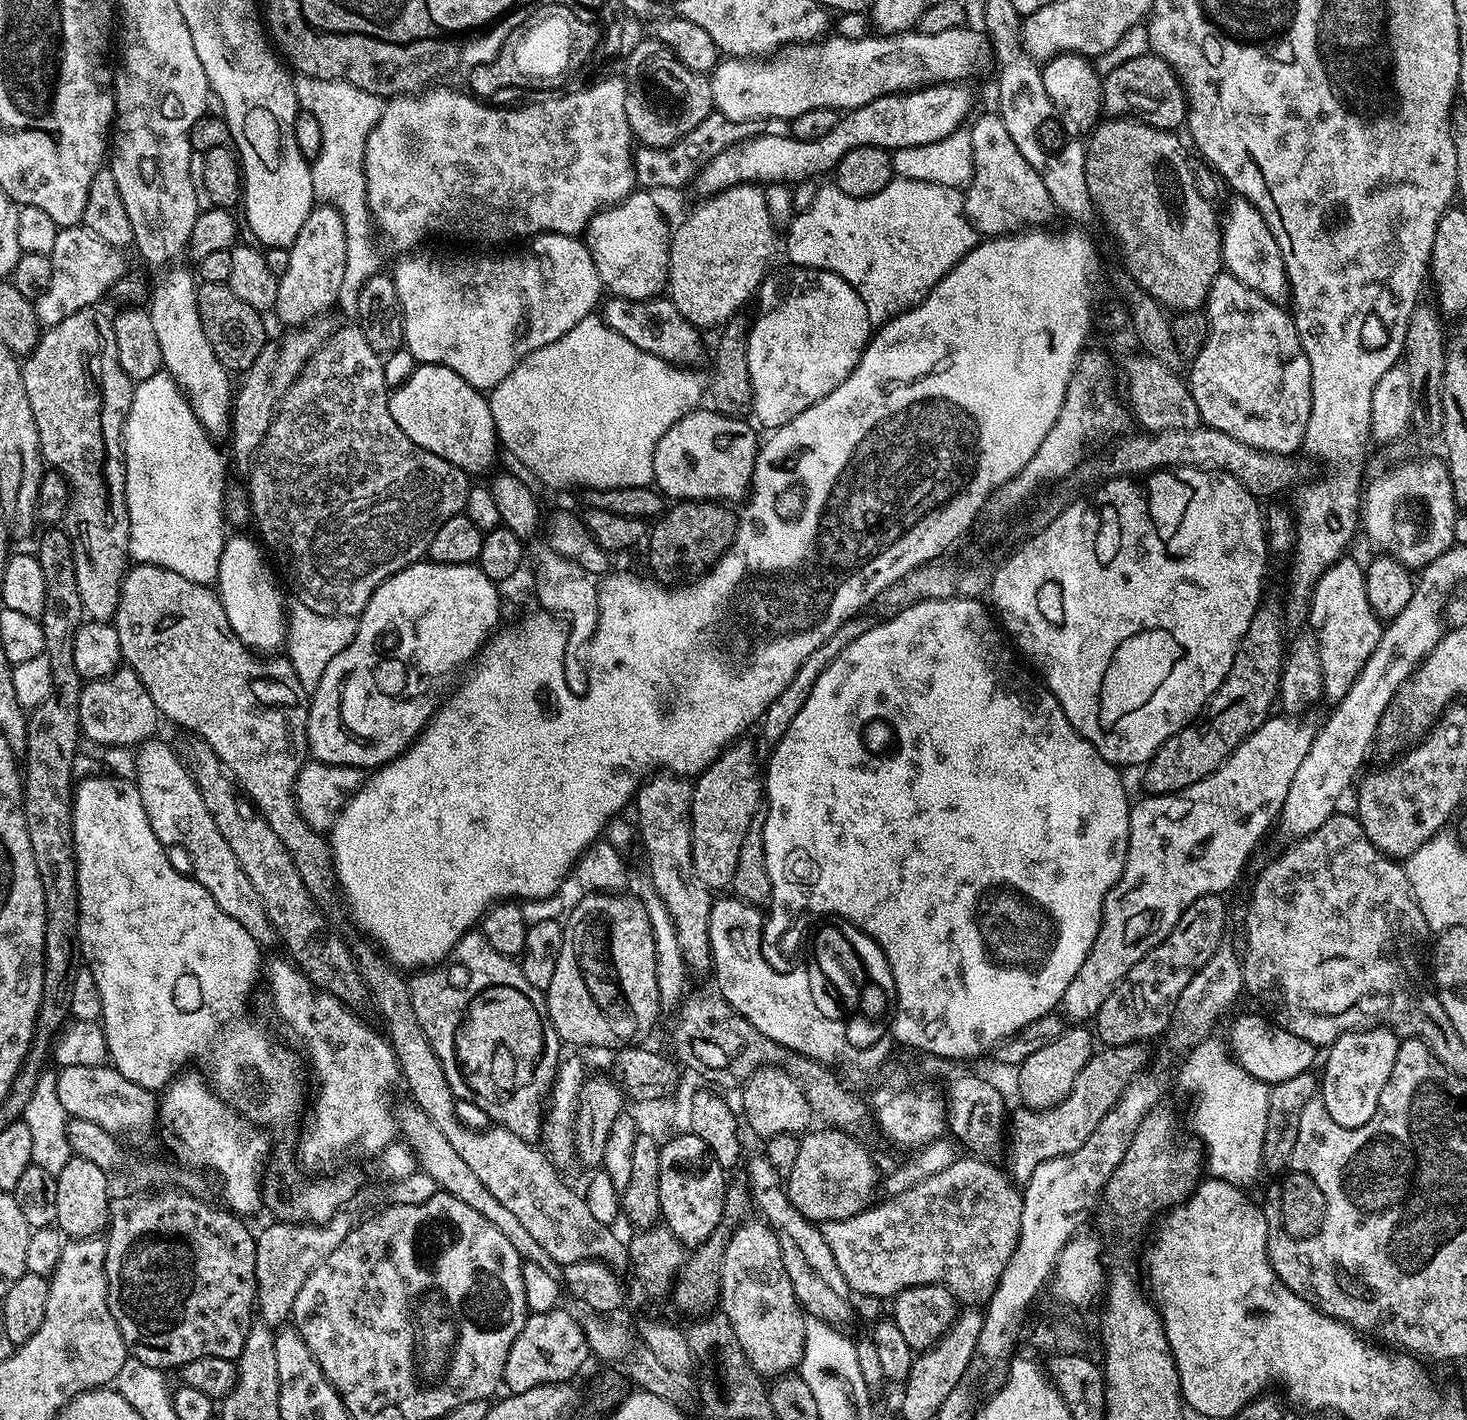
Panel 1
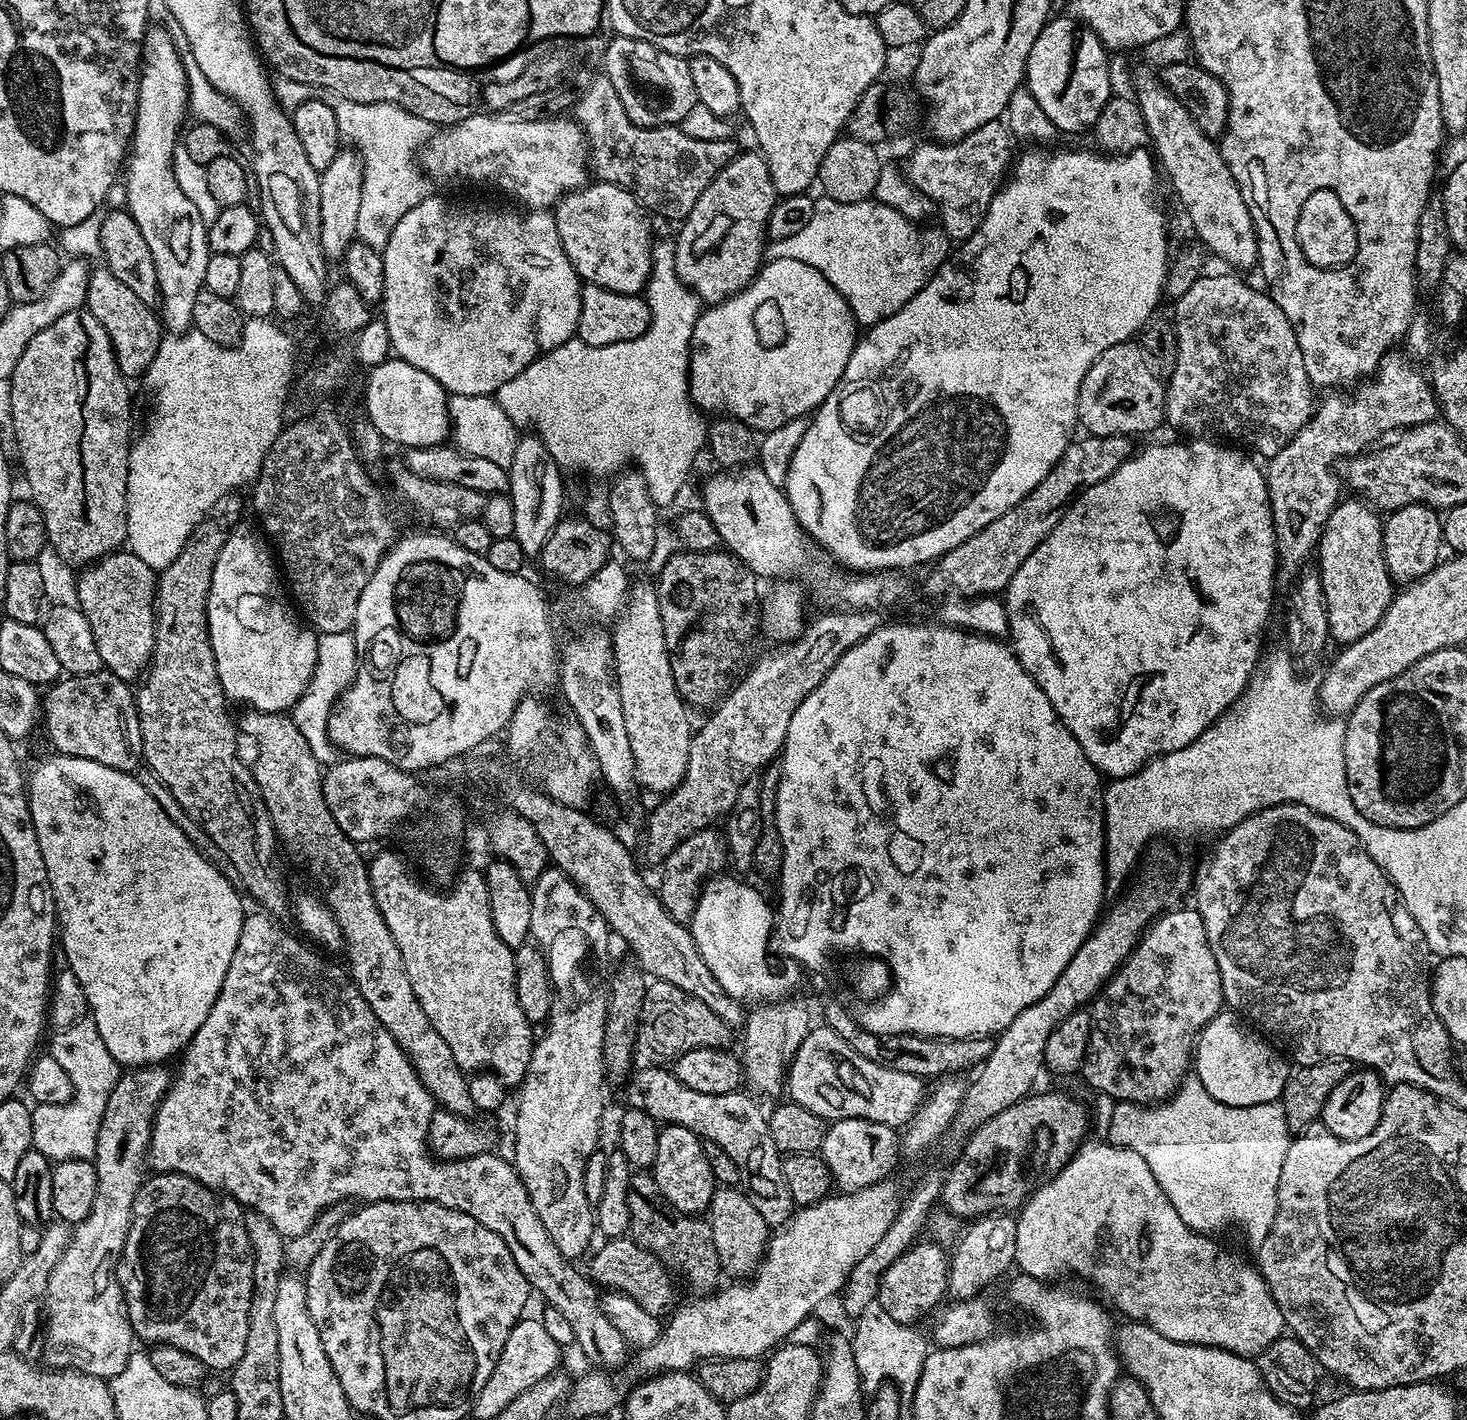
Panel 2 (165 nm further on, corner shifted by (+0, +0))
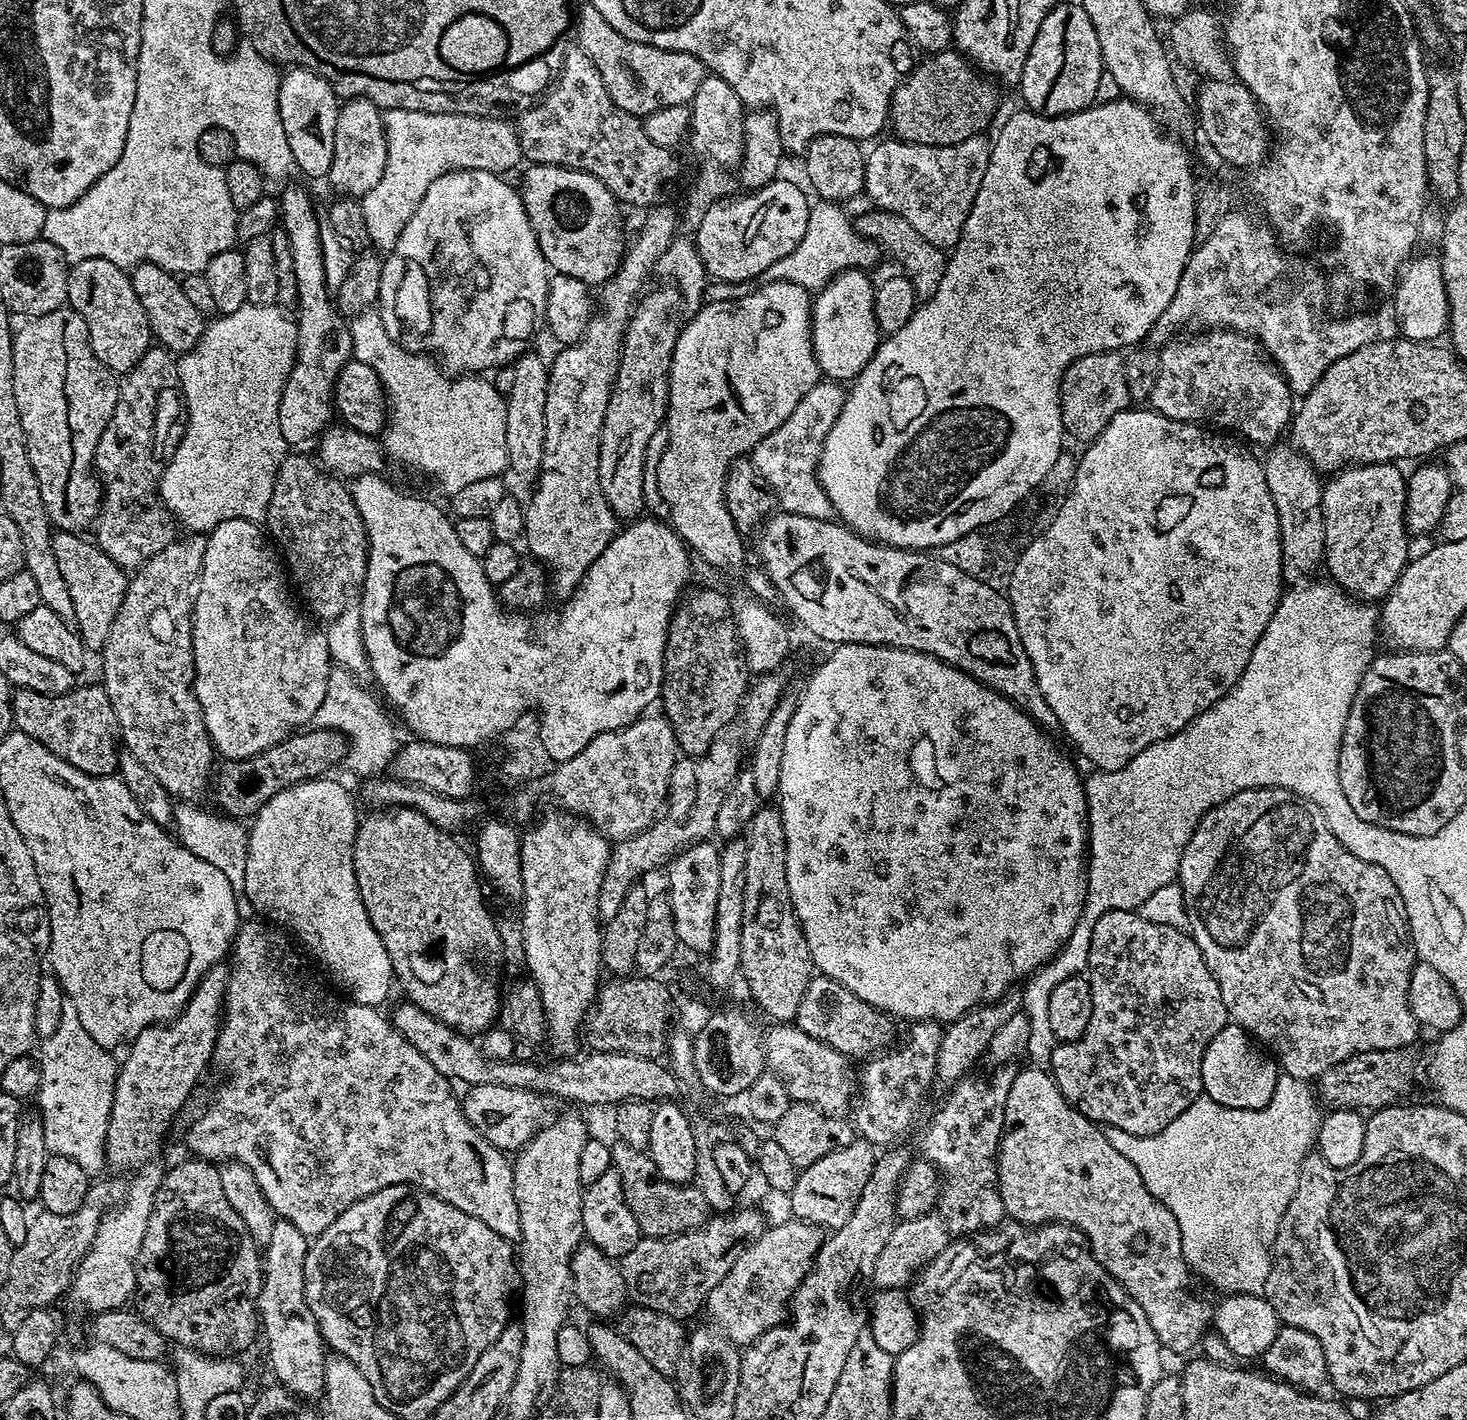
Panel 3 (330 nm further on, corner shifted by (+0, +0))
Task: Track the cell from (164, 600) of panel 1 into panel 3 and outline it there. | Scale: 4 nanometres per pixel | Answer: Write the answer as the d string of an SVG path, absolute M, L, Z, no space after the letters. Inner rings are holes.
M59 530L52 533L52 545L54 546L54 558L58 558L58 567L62 570L62 578L66 586L70 586L70 599L74 601L74 625L83 640L85 649L96 650L103 649L104 643L108 640L110 630L116 624L116 615L124 601L124 595L128 589L129 573L111 560L105 552L95 543L83 540L83 535L75 532L62 532Z

